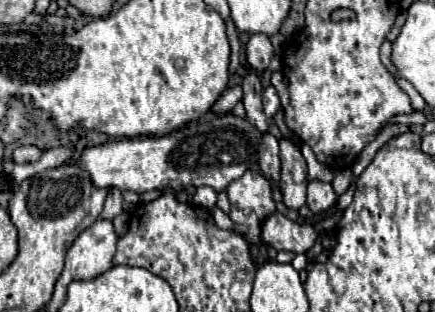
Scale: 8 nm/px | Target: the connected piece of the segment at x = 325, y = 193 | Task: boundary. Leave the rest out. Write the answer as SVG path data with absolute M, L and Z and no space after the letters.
M308 182L308 208L314 212L314 214L320 214L320 212L326 212L328 208L334 206L336 202L336 192L332 188L332 184L326 184L326 182Z

